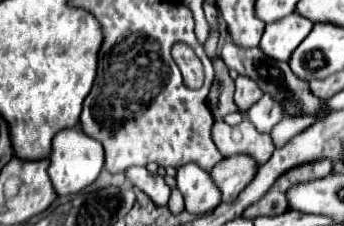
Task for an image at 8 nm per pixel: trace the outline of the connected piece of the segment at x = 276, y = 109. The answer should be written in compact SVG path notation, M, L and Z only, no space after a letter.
M265 94L255 106L247 110L247 118L257 130L269 132L283 118L283 108L279 102L275 102L271 96Z

